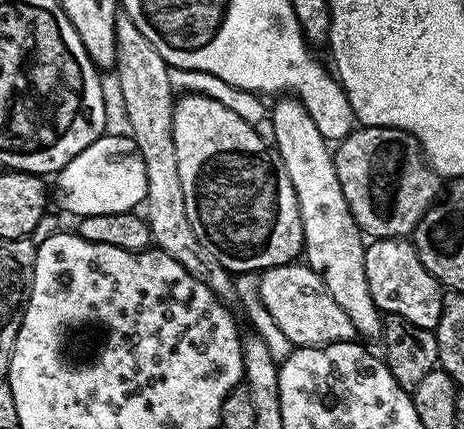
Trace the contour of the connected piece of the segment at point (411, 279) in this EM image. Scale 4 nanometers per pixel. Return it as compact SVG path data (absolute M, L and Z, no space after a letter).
M371 239L366 244L364 274L368 274L368 290L379 312L400 314L400 318L408 318L408 322L416 322L416 326L437 329L444 289L435 276L424 270L424 262L420 262L418 251L409 239Z

